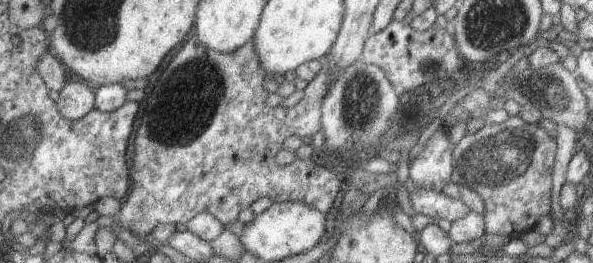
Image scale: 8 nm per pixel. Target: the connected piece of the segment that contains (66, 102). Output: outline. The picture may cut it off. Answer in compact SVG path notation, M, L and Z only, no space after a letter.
M84 81L67 83L56 101L61 114L69 120L83 119L96 109L96 91Z

